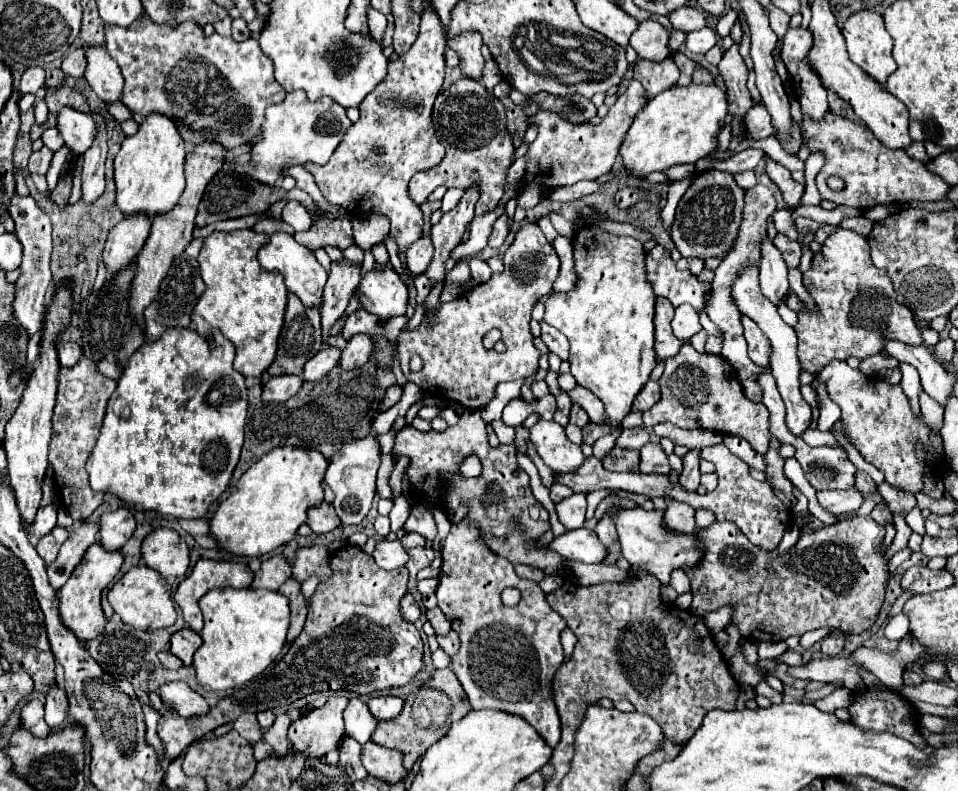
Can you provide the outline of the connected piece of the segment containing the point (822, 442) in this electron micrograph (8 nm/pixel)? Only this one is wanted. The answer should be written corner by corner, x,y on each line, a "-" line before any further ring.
809,428
805,434
803,434
803,440
809,444
809,446
833,446
833,448
843,448
835,442
835,436
831,436
831,432
821,432
821,430
813,430

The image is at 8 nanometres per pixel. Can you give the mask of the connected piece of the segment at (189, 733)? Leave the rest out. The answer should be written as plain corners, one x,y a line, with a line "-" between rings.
351,544
345,546
347,548
333,554
333,576
317,586
305,628
279,662
237,694
217,702
207,716
181,718
175,710
163,712
157,732
167,748
167,760
177,758
193,742
205,738
217,726
233,722
243,712
289,706
295,700
321,690
375,694
387,688
407,686
419,672
423,672
423,640
419,630
413,624
407,624
399,614
399,600
407,592
409,570
383,570
361,548

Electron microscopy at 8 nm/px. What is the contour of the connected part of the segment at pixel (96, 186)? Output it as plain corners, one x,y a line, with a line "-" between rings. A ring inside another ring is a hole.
91,112
97,134
93,140
93,146
85,152
85,164
83,164
83,196
81,200
93,202
97,200
105,190
105,160
107,160
107,124
105,118
97,112

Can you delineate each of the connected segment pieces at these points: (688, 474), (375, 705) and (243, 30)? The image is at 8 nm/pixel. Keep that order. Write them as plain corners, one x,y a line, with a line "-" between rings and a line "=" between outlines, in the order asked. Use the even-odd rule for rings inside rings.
699,448
689,450
683,458
683,472
679,476
679,484
681,488
685,488
687,492
697,492
699,488
=
379,696
379,698
371,698
367,706
377,720
387,720
387,718
397,718
397,714
401,714
403,700
395,696
=
237,18
237,20
233,20
233,38
235,40
247,40
247,38
251,38
251,30
247,28
247,22
243,20
243,18

